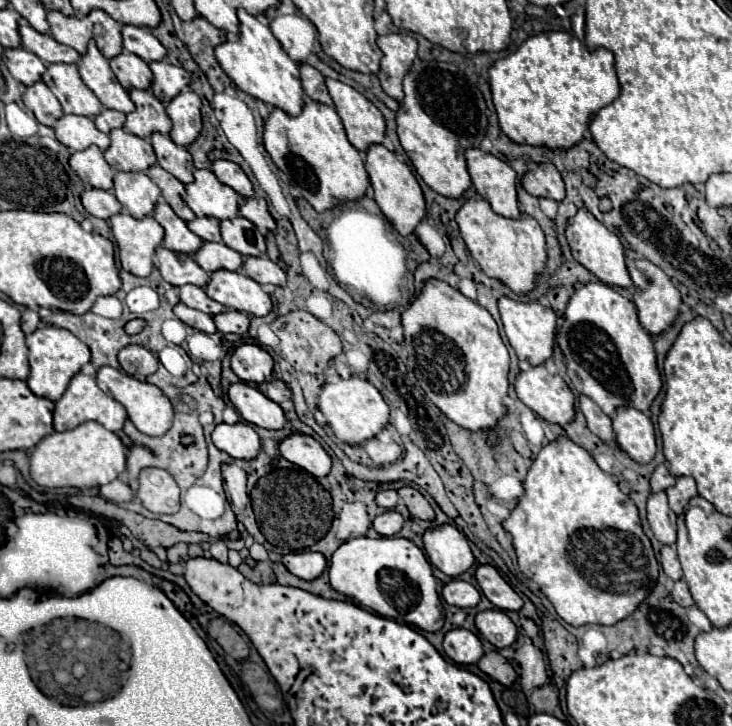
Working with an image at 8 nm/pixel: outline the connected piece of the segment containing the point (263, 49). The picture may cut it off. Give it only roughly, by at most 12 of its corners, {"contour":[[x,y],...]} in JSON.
{"contour":[[243,8],[239,38],[215,46],[239,90],[303,108],[299,66]]}

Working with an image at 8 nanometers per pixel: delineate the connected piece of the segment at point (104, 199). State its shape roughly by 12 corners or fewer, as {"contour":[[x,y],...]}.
{"contour":[[85,190],[89,214],[109,220],[123,208],[113,192]]}

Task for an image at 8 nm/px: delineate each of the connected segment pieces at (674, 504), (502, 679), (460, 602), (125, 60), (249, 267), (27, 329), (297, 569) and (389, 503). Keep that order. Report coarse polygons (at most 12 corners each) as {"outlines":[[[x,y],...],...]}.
{"outlines":[[[679,476],[667,488],[669,508],[681,514],[687,502],[697,494],[691,476]],[[499,652],[479,660],[481,672],[503,686],[515,682],[513,666]],[[463,580],[443,586],[447,604],[473,608],[481,600],[479,590]],[[121,52],[111,70],[129,92],[149,90],[153,74],[135,54]],[[245,258],[243,274],[257,284],[285,286],[269,258]],[[23,312],[21,328],[31,334],[39,328],[37,312]],[[291,552],[285,568],[301,580],[315,580],[327,566],[319,552]],[[381,490],[375,496],[377,506],[385,510],[397,506],[395,490]]]}

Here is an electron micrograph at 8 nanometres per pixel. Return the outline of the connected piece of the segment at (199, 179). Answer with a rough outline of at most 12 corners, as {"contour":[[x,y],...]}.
{"contour":[[195,170],[187,206],[195,216],[231,220],[241,196],[211,170]]}

